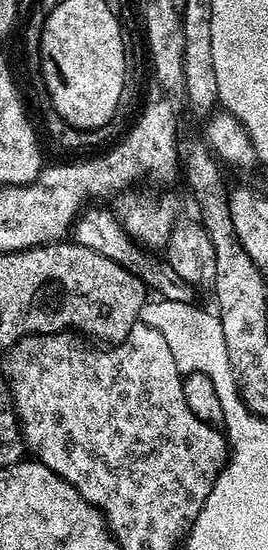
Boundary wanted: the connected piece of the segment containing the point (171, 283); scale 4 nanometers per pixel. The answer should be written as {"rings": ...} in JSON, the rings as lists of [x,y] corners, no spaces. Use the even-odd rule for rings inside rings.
{"rings":[[[102,211],[97,215],[80,214],[72,228],[72,239],[77,245],[90,247],[91,250],[98,251],[107,258],[112,258],[120,266],[126,267],[128,271],[142,279],[145,288],[154,289],[157,292],[155,294],[165,301],[194,303],[197,300],[197,288],[181,279],[178,271],[170,267],[163,256],[156,257],[150,254],[153,252],[133,240],[117,216],[115,218],[112,214]]]}

